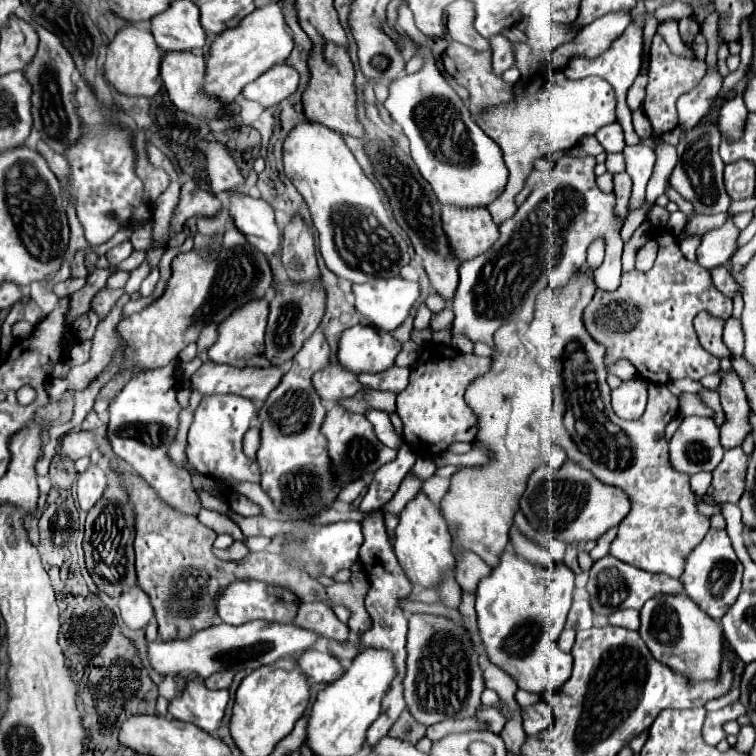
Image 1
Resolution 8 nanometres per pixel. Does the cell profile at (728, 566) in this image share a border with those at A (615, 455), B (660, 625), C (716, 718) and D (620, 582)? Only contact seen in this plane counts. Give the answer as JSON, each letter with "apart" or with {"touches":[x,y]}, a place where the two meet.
{"A":{"touches":[690,551]},"B":{"touches":[699,606]},"C":"apart","D":{"touches":[681,585]}}

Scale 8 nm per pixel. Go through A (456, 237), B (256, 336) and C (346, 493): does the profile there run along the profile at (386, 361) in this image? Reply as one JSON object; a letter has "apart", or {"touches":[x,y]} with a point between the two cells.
{"A":"apart","B":"apart","C":"apart"}

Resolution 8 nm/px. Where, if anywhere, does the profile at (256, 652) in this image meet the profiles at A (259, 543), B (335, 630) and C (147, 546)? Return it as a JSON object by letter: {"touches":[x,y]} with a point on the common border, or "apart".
{"A":"apart","B":{"touches":[305,629]},"C":{"touches":[188,635]}}

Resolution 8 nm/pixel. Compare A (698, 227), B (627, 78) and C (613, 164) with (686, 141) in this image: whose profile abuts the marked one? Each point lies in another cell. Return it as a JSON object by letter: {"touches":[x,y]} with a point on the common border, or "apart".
{"A":{"touches":[709,214]},"B":"apart","C":"apart"}

